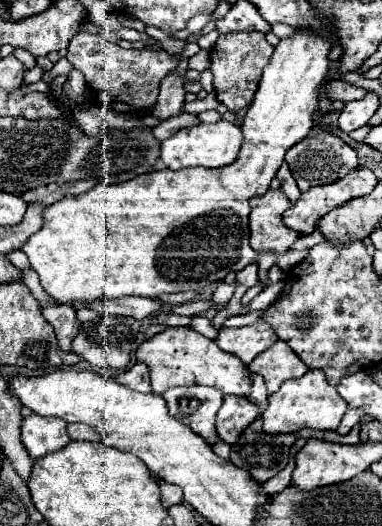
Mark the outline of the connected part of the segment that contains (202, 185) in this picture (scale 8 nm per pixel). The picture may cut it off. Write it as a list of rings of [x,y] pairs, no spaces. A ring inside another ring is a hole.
[[[304,27],[296,29],[294,35],[280,39],[268,65],[264,67],[254,101],[244,115],[244,145],[238,159],[230,167],[190,167],[180,171],[160,167],[152,173],[140,175],[138,179],[118,185],[100,183],[82,195],[68,195],[48,205],[42,213],[42,229],[22,247],[46,293],[58,303],[78,303],[100,297],[158,297],[162,293],[202,291],[204,287],[222,281],[228,273],[238,273],[248,263],[256,263],[258,253],[248,243],[248,201],[270,189],[270,181],[284,163],[286,151],[302,141],[314,127],[318,91],[330,71],[330,49],[332,41],[320,29],[310,31],[310,27]]]

